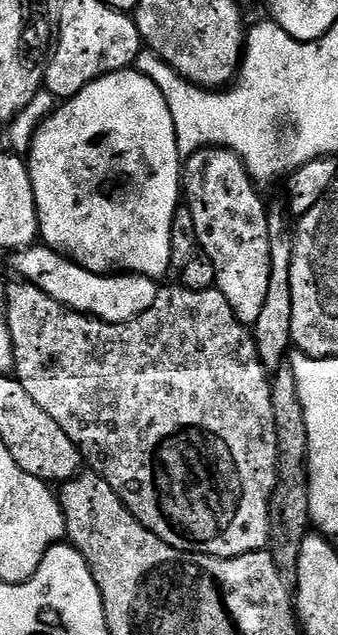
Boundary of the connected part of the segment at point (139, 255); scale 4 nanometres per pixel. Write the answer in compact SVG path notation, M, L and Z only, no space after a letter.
M127 70L101 76L99 80L94 80L88 86L84 86L84 90L80 90L80 94L76 94L61 106L55 107L51 115L43 120L36 129L28 153L28 163L32 178L32 190L36 198L36 210L38 211L38 231L41 243L45 247L51 248L53 252L58 252L62 256L67 256L75 264L87 268L90 272L103 274L119 272L159 278L158 276L171 271L172 218L174 211L180 206L184 160L178 155L178 135L176 134L176 126L172 122L172 114L168 110L168 102L164 98L164 94L160 94L160 90L156 86L156 82L152 82L152 78L148 78L137 70Z

